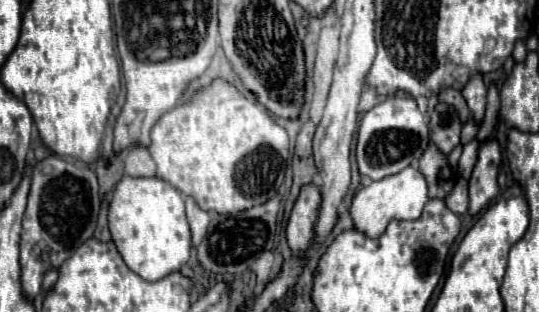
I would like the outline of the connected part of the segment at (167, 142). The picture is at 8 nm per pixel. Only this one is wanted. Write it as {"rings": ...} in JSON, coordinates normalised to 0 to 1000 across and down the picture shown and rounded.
{"rings":[[[399,250],[391,269],[362,288],[347,327],[328,333],[291,385],[280,410],[276,494],[291,526],[291,571],[310,577],[343,628],[362,635],[362,647],[384,679],[436,686],[492,654],[514,622],[529,571],[536,436],[529,410],[521,410],[481,333],[462,321],[421,256]]]}

